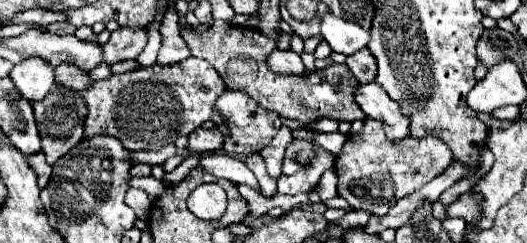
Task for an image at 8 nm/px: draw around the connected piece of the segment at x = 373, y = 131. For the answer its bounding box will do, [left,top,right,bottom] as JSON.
[336,117,452,215]

